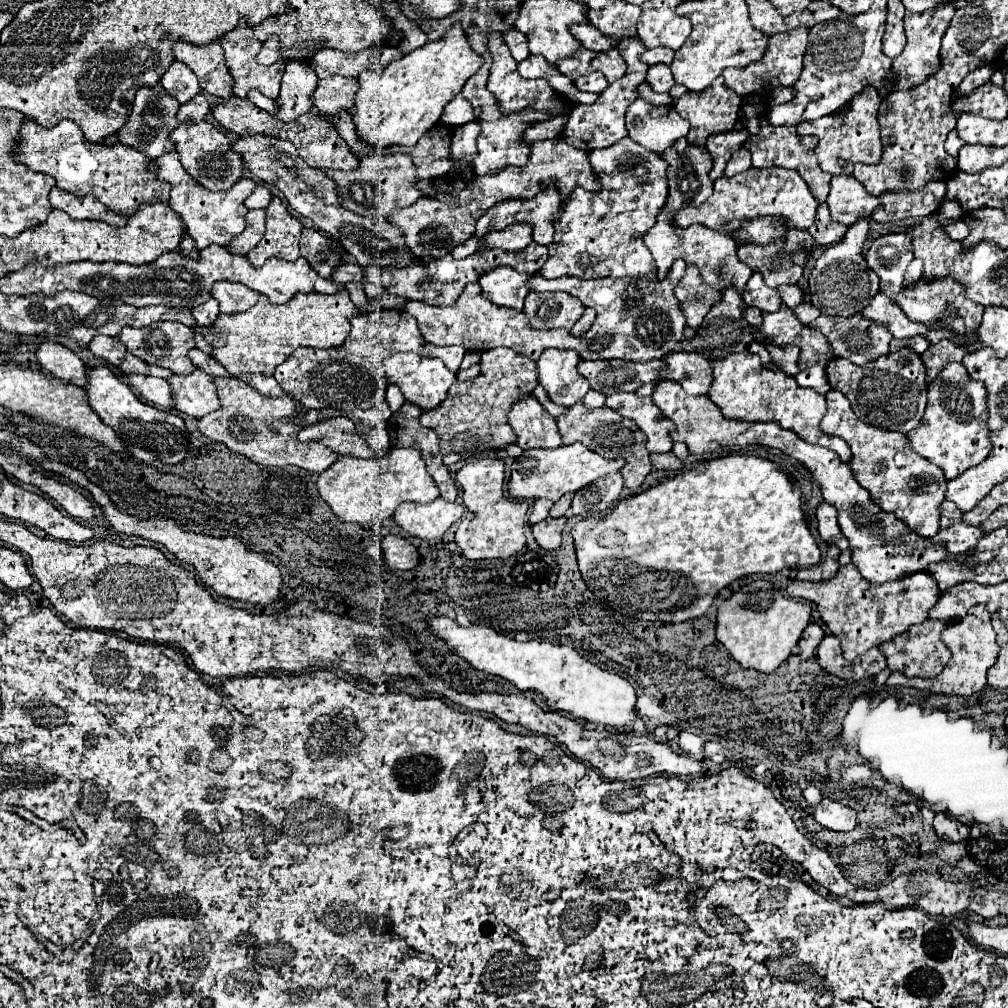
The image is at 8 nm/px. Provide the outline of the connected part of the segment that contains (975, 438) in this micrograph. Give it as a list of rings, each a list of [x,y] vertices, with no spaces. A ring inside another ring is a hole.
[[[952,362],[942,368],[942,372],[928,384],[928,404],[918,428],[908,432],[912,448],[928,458],[932,464],[944,470],[946,480],[956,478],[970,466],[980,464],[992,444],[988,438],[986,424],[986,388],[984,384],[972,380],[962,362]]]

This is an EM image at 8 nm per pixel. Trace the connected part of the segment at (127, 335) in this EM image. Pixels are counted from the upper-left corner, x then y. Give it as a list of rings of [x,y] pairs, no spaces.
[[[156,322],[156,324],[150,324],[148,328],[122,328],[118,338],[128,348],[128,352],[138,356],[146,364],[156,364],[156,366],[168,368],[180,376],[194,372],[194,366],[188,360],[188,350],[194,348],[194,332],[192,332],[192,328],[188,328],[184,324]]]

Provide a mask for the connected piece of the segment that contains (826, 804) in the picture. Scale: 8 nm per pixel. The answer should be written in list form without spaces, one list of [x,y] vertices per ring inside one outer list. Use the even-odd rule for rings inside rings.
[[[824,798],[816,806],[814,818],[824,828],[836,830],[836,832],[850,832],[856,826],[856,812],[854,812],[854,808],[844,806],[842,802],[834,802],[830,798]]]

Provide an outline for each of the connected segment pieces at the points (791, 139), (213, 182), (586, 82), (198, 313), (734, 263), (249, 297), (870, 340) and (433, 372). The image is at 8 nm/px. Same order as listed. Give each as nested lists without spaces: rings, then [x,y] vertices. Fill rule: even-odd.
[[[764,108],[758,114],[758,118],[760,118],[760,132],[744,142],[744,148],[748,148],[752,154],[752,166],[758,166],[758,168],[770,168],[770,166],[792,168],[804,178],[804,182],[808,184],[808,188],[816,196],[816,200],[824,202],[828,192],[830,192],[830,178],[832,176],[828,176],[818,166],[818,160],[814,154],[814,148],[818,144],[816,136],[798,136],[796,126],[772,126],[768,122],[768,108]]]
[[[200,120],[200,122],[182,122],[170,134],[170,138],[176,144],[176,152],[180,154],[180,162],[184,164],[184,168],[188,170],[188,174],[196,182],[200,182],[204,188],[208,188],[212,192],[226,190],[238,178],[244,176],[240,154],[236,154],[232,150],[230,140],[218,128],[214,128],[210,122],[206,122],[206,120]]]
[[[592,72],[588,76],[580,76],[580,80],[576,80],[574,84],[582,92],[596,92],[596,94],[600,94],[600,92],[606,90],[608,80],[606,80],[606,76],[602,72]]]
[[[206,302],[206,304],[200,304],[196,308],[192,308],[192,316],[196,318],[198,326],[208,326],[216,320],[218,316],[218,304],[216,302]]]
[[[658,218],[656,226],[652,226],[652,230],[646,232],[644,244],[652,252],[659,280],[666,278],[672,262],[678,260],[678,258],[696,266],[700,270],[700,278],[704,280],[704,284],[716,288],[720,294],[724,294],[728,286],[736,288],[736,292],[742,294],[744,284],[752,276],[752,270],[744,262],[740,262],[738,256],[736,256],[738,244],[732,238],[720,236],[716,230],[710,230],[702,224],[694,224],[694,226],[688,226],[688,228],[676,228],[676,224],[672,224],[672,218],[662,218],[662,220]]]
[[[218,282],[212,286],[212,296],[220,302],[220,312],[234,314],[244,312],[256,304],[258,292],[250,290],[248,286],[236,282]]]
[[[860,314],[848,318],[818,316],[812,326],[826,336],[834,356],[848,358],[858,366],[888,354],[888,344],[892,340],[884,326],[870,322]]]
[[[404,352],[404,354],[394,354],[390,358],[384,360],[384,370],[386,370],[386,378],[390,384],[396,384],[404,398],[416,406],[420,406],[422,410],[430,410],[436,408],[444,398],[448,388],[454,384],[456,376],[444,366],[442,360],[438,358],[424,358],[412,352]]]

